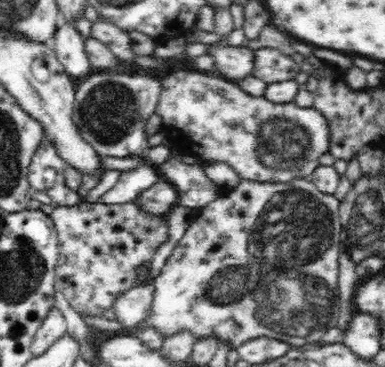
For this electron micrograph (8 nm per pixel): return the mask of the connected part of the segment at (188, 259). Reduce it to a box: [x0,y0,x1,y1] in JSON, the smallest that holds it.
[128,179,345,349]

